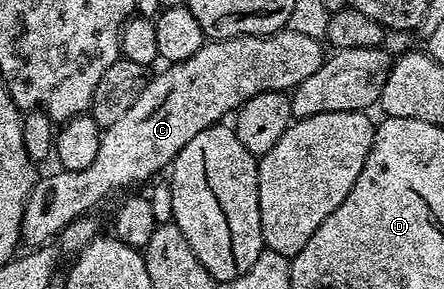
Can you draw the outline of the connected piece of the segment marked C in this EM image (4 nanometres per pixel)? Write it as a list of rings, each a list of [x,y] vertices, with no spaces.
[[[287,27],[277,29],[267,37],[229,37],[223,41],[210,39],[203,43],[196,55],[167,64],[163,73],[158,73],[155,77],[153,74],[147,80],[136,103],[132,103],[132,107],[128,107],[128,111],[124,111],[124,115],[116,119],[112,127],[102,130],[100,151],[96,151],[96,159],[92,159],[91,166],[84,171],[62,169],[58,173],[50,173],[47,177],[39,176],[35,180],[28,195],[28,203],[24,207],[22,241],[30,247],[41,247],[53,242],[64,227],[89,214],[93,205],[100,204],[102,197],[117,189],[126,189],[129,185],[157,178],[161,174],[158,172],[162,168],[163,172],[173,162],[174,156],[185,147],[188,139],[196,139],[200,131],[219,124],[226,116],[229,118],[248,99],[252,99],[252,95],[260,95],[264,91],[293,91],[322,65],[322,49],[324,50],[324,45],[319,38],[300,35],[300,31],[292,31]]]

